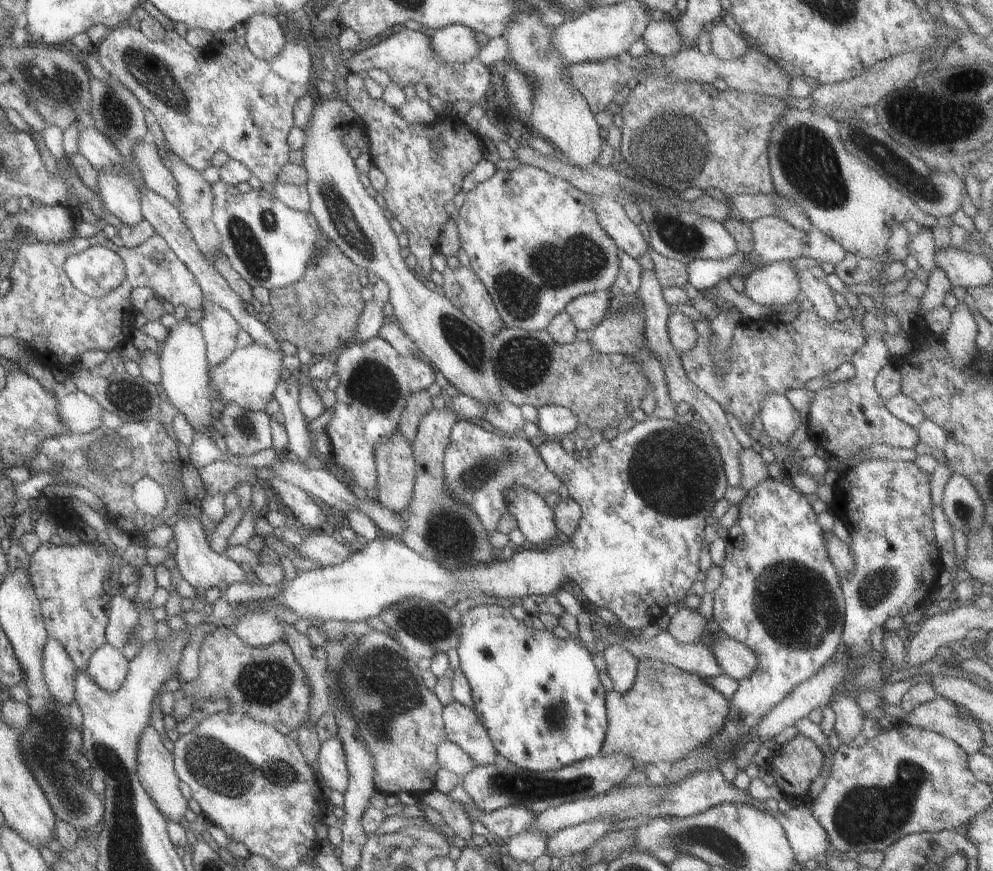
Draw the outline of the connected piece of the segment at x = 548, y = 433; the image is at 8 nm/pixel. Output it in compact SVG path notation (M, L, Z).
M543 405L536 411L536 426L541 432L542 438L573 437L578 422L571 410L557 405Z

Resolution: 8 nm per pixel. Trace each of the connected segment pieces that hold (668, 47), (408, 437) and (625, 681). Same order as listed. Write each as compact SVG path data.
M669 20L649 22L649 26L642 32L640 38L646 50L658 56L673 56L675 52L683 50L679 42L679 34L673 22Z
M417 390L407 396L396 426L397 432L405 442L410 443L413 440L419 420L431 408L432 399L427 394L427 390Z
M617 644L608 645L601 652L601 658L605 662L605 674L613 684L613 691L625 692L635 680L635 671L637 670L637 659L625 652Z

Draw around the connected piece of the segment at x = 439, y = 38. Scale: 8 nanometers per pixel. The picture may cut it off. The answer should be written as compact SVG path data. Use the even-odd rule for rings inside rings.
M449 25L431 30L427 37L431 54L443 62L463 63L474 59L481 50L475 32L463 25Z

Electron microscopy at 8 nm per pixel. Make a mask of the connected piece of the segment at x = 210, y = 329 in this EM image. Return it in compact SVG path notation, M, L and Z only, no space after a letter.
M201 300L198 309L201 320L197 326L204 340L206 366L212 371L213 366L221 364L236 349L235 338L240 328L237 320L217 304Z

